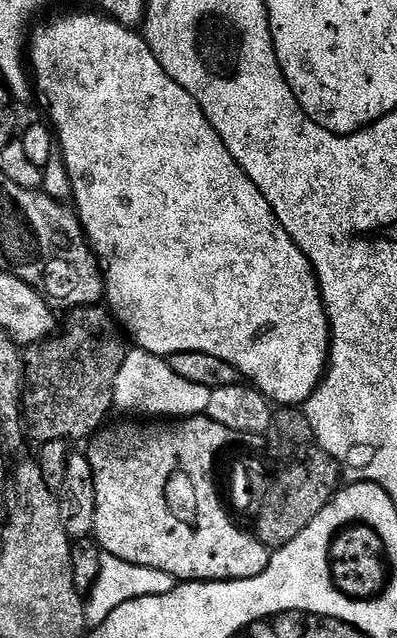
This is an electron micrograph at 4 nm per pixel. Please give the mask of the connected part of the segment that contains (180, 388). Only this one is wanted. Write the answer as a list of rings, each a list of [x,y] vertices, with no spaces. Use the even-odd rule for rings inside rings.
[[[133,349],[128,352],[119,369],[119,377],[115,377],[115,393],[113,394],[113,406],[119,412],[126,411],[129,417],[168,417],[170,420],[187,419],[190,415],[206,414],[211,405],[211,389],[203,385],[191,385],[183,377],[175,377],[175,373],[169,367],[168,362],[162,356],[152,355],[150,351]]]

